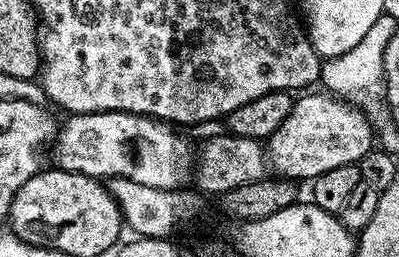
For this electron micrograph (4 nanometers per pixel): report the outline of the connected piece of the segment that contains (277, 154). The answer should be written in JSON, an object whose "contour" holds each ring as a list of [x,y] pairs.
{"contour":[[[304,92],[293,101],[290,108],[290,116],[278,124],[278,128],[266,140],[266,162],[272,166],[277,175],[282,178],[293,180],[311,180],[322,176],[322,172],[330,172],[330,168],[342,168],[359,163],[366,152],[373,149],[374,135],[371,124],[365,118],[365,114],[360,108],[333,96],[328,92],[322,94],[312,94],[316,92]]]}

